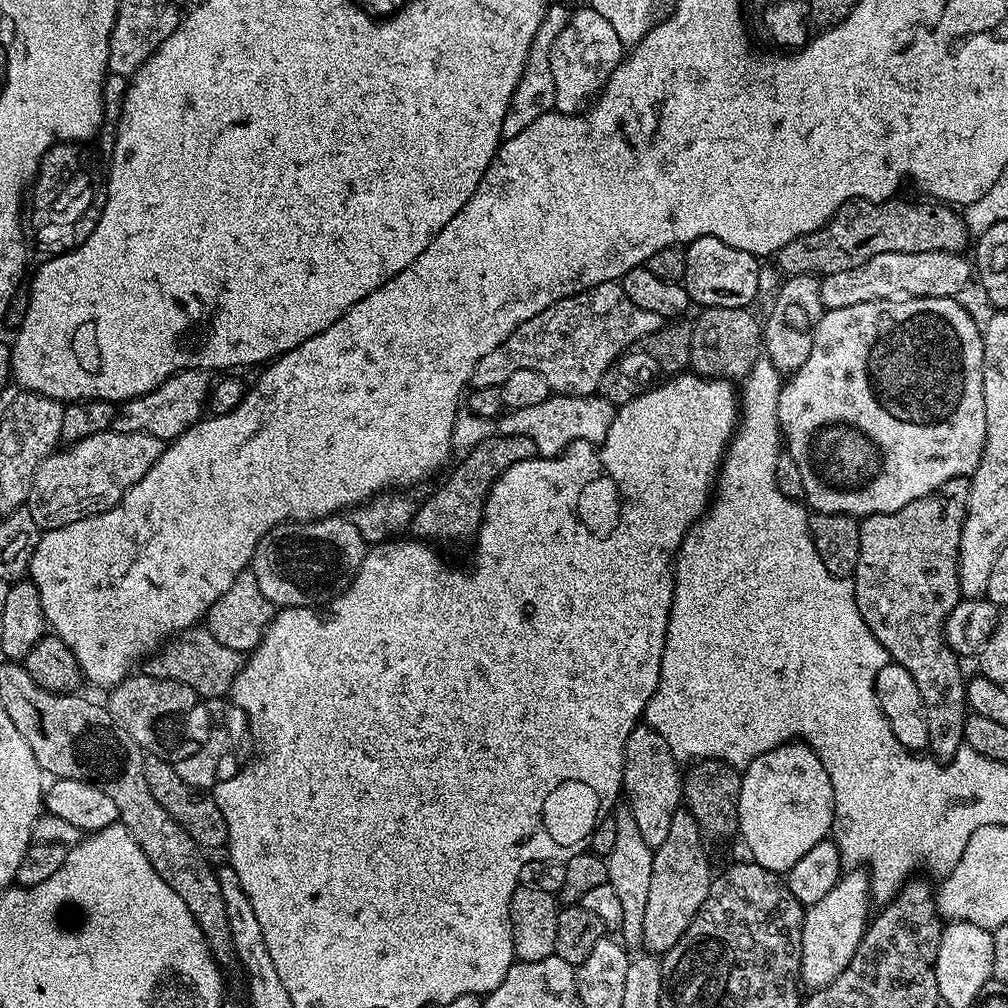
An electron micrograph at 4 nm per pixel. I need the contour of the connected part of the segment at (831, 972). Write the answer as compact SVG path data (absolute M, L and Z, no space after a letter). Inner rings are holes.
M848 870L841 875L840 881L818 902L807 905L802 926L802 962L800 963L799 983L805 989L824 988L854 958L858 942L864 936L864 929L870 923L870 889L868 874L864 870Z

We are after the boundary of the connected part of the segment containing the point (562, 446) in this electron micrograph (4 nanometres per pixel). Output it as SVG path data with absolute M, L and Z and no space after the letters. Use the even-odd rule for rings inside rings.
M600 394L590 396L549 395L538 406L513 408L505 411L495 421L495 431L501 436L521 436L534 442L541 457L551 458L572 447L577 442L599 446L614 422L617 405Z

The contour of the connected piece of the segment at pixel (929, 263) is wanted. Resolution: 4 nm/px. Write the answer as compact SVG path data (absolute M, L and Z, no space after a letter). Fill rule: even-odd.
M926 250L918 254L902 254L901 252L891 252L890 254L874 254L874 258L870 258L870 262L862 262L862 266L854 266L854 270L838 270L834 274L823 277L820 280L820 297L824 303L825 309L841 308L842 306L858 306L858 302L874 302L897 300L897 299L912 299L914 297L950 297L954 298L961 295L960 292L967 286L970 276L973 277L974 264L967 255L959 252L943 252L942 250Z

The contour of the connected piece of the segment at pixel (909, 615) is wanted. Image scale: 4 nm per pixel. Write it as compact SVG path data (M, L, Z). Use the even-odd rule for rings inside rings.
M959 476L950 482L946 482L937 492L930 493L926 498L918 498L914 502L902 506L902 510L894 510L890 514L874 514L873 516L863 517L863 519L860 520L858 566L854 573L856 605L858 606L858 610L862 614L866 626L870 626L874 638L878 638L880 645L888 651L889 657L891 657L895 663L902 665L906 670L910 670L910 678L914 678L914 683L918 686L918 694L922 694L922 706L926 714L926 730L928 731L927 751L941 762L954 759L958 754L958 750L965 747L964 727L970 715L970 709L966 703L968 698L966 675L964 676L963 670L960 669L960 664L962 664L961 657L952 652L951 647L945 643L944 639L944 625L947 622L947 618L962 599L960 595L960 579L958 578L958 550L960 549L960 539L962 538L962 526L964 525L964 519L968 513L969 494L969 477Z

